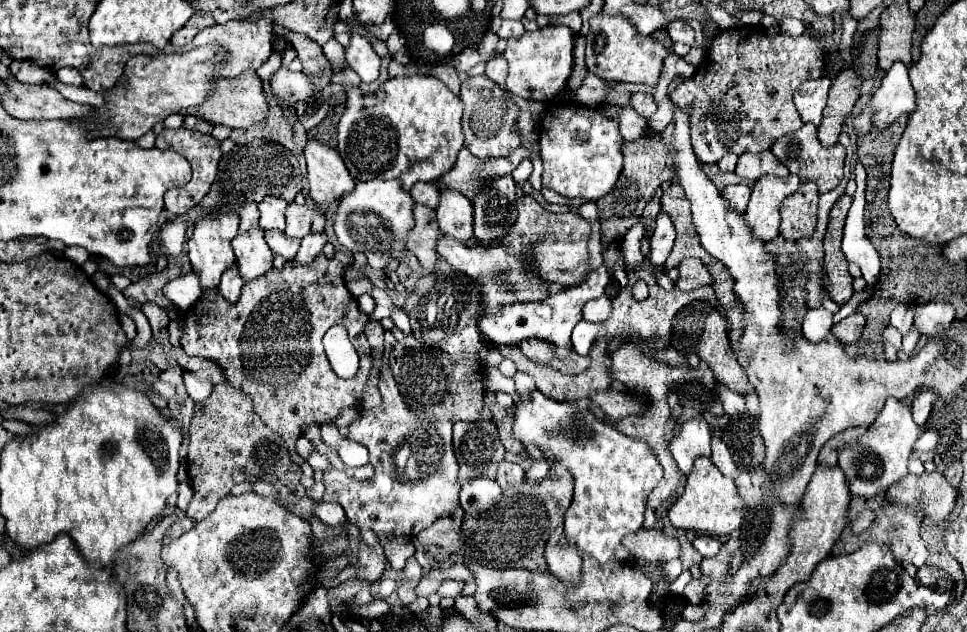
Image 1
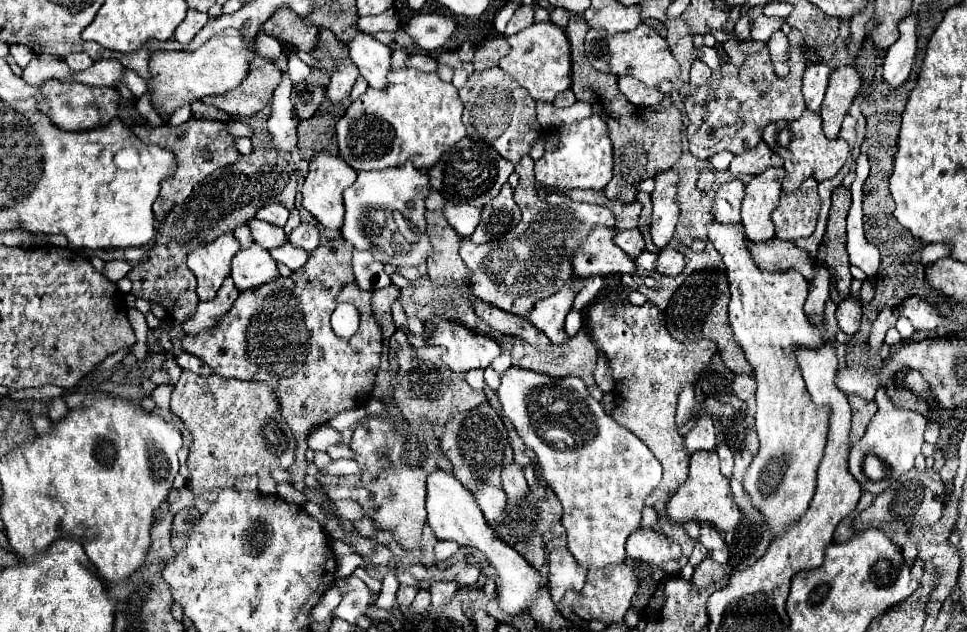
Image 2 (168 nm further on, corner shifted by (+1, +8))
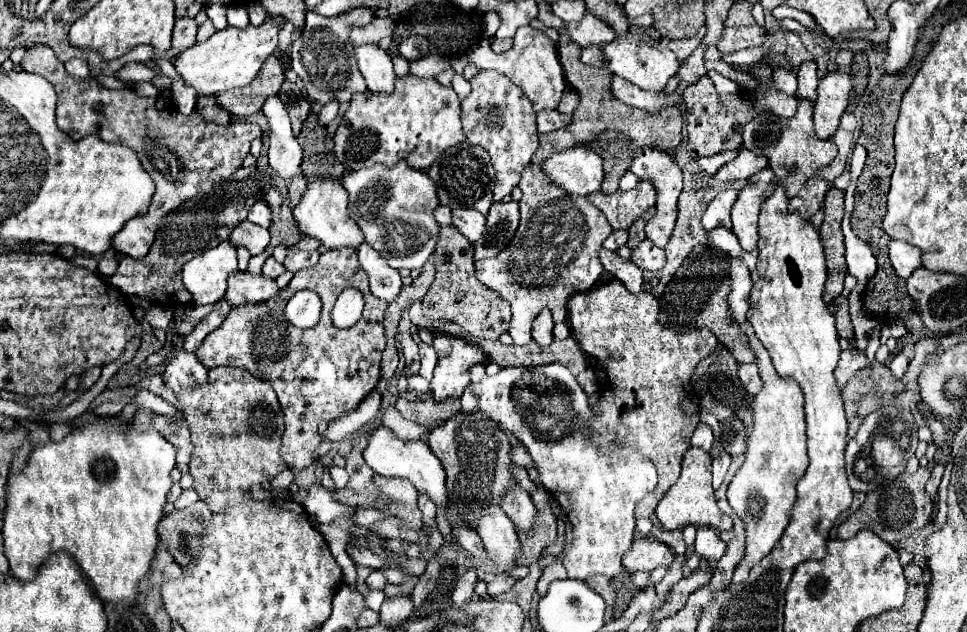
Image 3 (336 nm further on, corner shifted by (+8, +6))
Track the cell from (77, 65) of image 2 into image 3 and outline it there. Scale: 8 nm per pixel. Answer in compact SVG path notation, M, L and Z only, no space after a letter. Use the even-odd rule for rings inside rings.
M70 59L70 61L66 61L66 71L70 75L74 75L76 79L88 79L90 77L90 69L88 69L88 63L84 59Z

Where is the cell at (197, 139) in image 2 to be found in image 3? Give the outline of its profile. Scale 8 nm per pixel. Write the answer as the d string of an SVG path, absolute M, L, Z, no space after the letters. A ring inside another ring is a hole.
M44 45L28 47L22 59L22 67L32 73L44 75L58 93L56 119L60 131L72 139L82 139L86 135L98 135L110 143L122 143L138 153L142 167L150 173L156 183L156 191L150 199L150 207L142 217L130 219L120 233L112 237L112 247L128 257L142 259L156 235L158 221L180 207L186 199L192 199L200 193L210 193L216 183L226 181L242 165L244 157L250 151L250 143L256 137L262 137L262 127L254 123L230 123L216 125L204 121L198 111L182 115L172 105L168 109L158 109L156 99L140 97L132 89L104 89L94 79L76 79L66 73L64 63L58 61L52 49ZM144 135L144 147L142 147Z

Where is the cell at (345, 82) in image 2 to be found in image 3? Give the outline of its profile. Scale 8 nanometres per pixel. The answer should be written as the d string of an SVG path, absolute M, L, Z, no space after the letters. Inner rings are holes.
M330 101L330 103L326 103L324 107L322 107L322 111L320 111L320 123L322 125L328 125L334 117L338 115L338 101Z

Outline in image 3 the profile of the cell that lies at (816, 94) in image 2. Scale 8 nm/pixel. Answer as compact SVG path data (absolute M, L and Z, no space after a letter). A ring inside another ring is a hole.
M804 61L798 69L798 93L796 93L796 97L816 101L816 87L818 87L816 63L814 61Z

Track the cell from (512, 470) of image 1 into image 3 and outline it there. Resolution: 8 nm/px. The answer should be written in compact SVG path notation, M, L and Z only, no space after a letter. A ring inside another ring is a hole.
M520 485L510 487L510 491L504 495L500 507L510 517L510 521L514 523L514 527L518 531L528 533L530 529L536 527L536 507L534 507L530 495Z

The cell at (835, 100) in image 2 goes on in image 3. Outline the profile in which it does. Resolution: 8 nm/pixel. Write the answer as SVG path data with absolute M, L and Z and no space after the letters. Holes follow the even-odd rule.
M828 73L820 79L818 99L814 103L814 131L818 139L830 139L840 123L842 113L850 103L850 75L848 73Z

